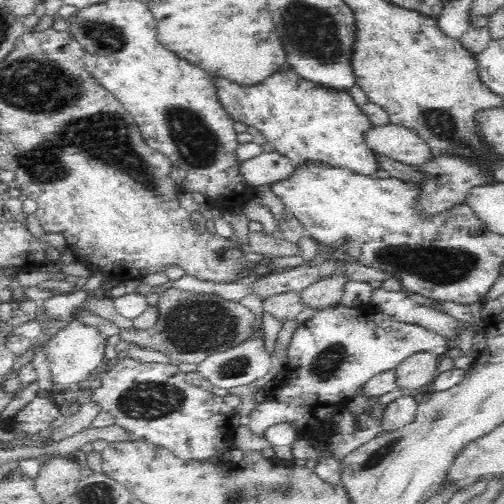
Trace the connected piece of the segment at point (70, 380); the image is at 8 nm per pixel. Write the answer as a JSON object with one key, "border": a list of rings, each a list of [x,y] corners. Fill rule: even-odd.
{"border":[[[70,322],[66,330],[58,334],[46,350],[47,360],[49,362],[49,381],[54,388],[68,388],[72,384],[78,384],[86,380],[90,374],[95,374],[96,366],[104,360],[105,342],[99,331],[93,328],[86,328],[77,322]]]}

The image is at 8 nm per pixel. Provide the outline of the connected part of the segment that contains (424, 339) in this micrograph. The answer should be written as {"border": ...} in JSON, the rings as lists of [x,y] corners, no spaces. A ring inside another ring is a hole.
{"border":[[[342,303],[331,306],[315,313],[312,318],[297,326],[294,332],[282,382],[278,388],[271,388],[271,394],[262,402],[258,403],[249,414],[249,428],[259,436],[271,426],[276,424],[287,424],[291,426],[298,437],[310,443],[322,443],[329,451],[326,457],[314,467],[314,471],[322,479],[330,484],[340,484],[342,459],[354,452],[354,448],[360,446],[360,442],[354,442],[352,435],[338,432],[338,423],[334,421],[334,414],[346,411],[346,404],[352,400],[362,385],[374,376],[384,374],[395,369],[410,356],[427,352],[438,358],[446,354],[450,349],[448,336],[432,330],[430,327],[413,322],[400,321],[396,316],[388,315],[374,305],[361,305],[360,307],[347,307]]]}

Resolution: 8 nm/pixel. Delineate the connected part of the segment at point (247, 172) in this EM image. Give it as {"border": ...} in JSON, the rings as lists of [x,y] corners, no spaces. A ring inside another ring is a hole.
{"border":[[[264,152],[240,164],[242,176],[255,188],[259,186],[274,186],[286,182],[290,176],[296,174],[297,164],[279,152]]]}

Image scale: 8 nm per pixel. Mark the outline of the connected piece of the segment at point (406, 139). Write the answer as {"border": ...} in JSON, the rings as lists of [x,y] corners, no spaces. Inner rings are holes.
{"border":[[[388,124],[375,127],[368,132],[365,141],[379,156],[386,156],[412,168],[426,166],[433,160],[433,152],[428,143],[400,126]]]}

